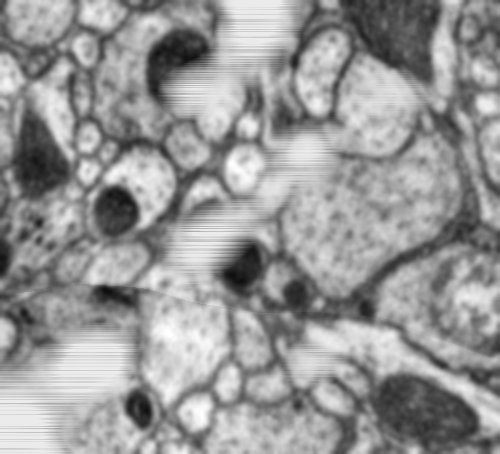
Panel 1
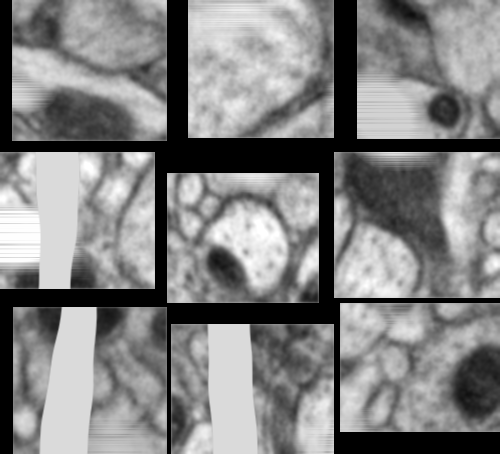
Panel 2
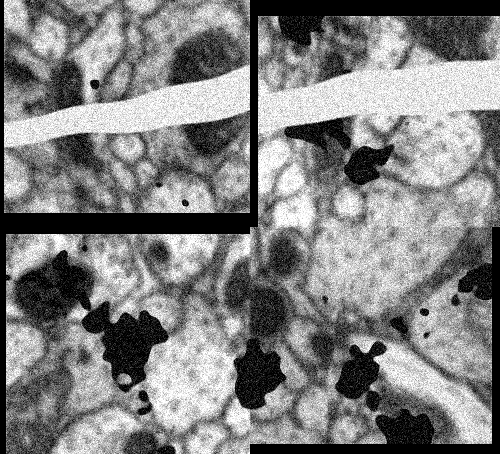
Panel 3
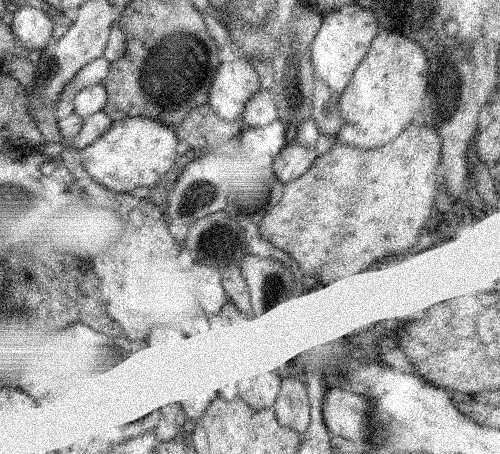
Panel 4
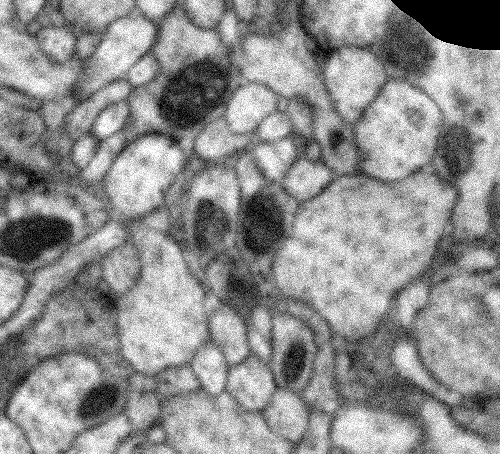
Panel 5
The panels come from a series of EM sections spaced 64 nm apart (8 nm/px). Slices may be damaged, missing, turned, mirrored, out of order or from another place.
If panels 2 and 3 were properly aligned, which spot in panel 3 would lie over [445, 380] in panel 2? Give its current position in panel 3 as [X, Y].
[172, 64]

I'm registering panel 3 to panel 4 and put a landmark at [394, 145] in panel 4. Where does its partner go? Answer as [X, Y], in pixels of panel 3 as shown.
[449, 190]

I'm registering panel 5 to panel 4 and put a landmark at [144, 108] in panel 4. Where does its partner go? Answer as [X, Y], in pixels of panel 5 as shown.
[161, 124]

